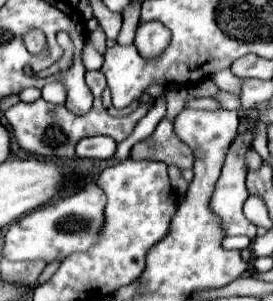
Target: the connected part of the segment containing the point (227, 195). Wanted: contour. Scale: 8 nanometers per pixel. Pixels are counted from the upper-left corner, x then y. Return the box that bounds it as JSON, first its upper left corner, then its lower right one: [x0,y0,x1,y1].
[211,130,257,238]

